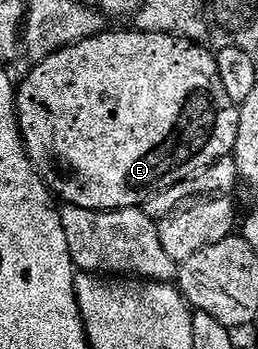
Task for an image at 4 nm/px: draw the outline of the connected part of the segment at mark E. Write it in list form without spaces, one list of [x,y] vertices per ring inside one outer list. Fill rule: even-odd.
[[[129,28],[129,30],[112,30],[102,34],[96,34],[93,38],[87,38],[81,42],[76,42],[72,46],[62,48],[58,52],[52,54],[48,58],[43,58],[35,63],[36,66],[28,75],[24,78],[24,83],[19,83],[16,92],[16,115],[20,121],[20,135],[24,141],[24,146],[28,150],[28,159],[31,160],[36,166],[36,171],[40,173],[44,178],[44,183],[52,191],[53,195],[61,203],[70,206],[81,206],[87,210],[130,210],[133,208],[143,207],[143,202],[151,200],[155,194],[160,194],[163,190],[172,190],[179,182],[184,182],[187,178],[192,178],[195,174],[211,171],[216,162],[220,158],[227,158],[236,149],[236,141],[238,140],[238,116],[240,111],[238,104],[234,100],[230,100],[229,94],[226,92],[225,86],[222,85],[222,76],[218,76],[218,64],[216,63],[216,54],[213,51],[203,50],[205,47],[198,42],[189,42],[186,38],[178,38],[174,34],[147,34],[144,30],[138,30],[135,28]]]

